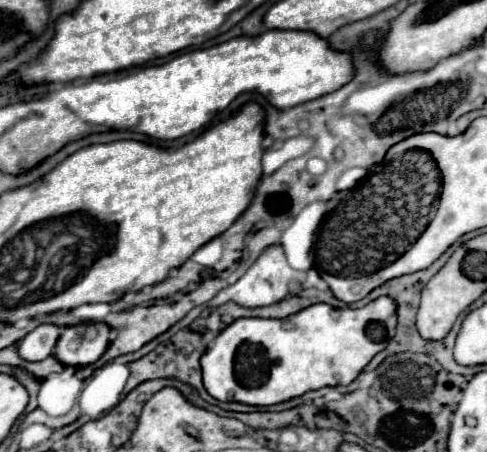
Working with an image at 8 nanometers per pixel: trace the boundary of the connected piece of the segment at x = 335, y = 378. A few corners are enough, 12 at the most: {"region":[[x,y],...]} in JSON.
{"region":[[389,296],[239,318],[201,356],[219,402],[347,386],[397,326]]}

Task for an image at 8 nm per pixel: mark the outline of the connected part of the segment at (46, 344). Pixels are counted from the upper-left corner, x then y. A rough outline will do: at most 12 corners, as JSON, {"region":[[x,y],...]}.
{"region":[[41,324],[19,342],[21,358],[45,360],[55,352],[61,328]]}

